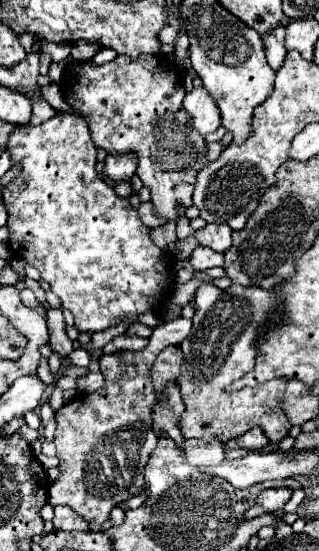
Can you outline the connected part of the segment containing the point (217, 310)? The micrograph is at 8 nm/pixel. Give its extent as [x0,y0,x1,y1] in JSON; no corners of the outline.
[179,284,291,444]

